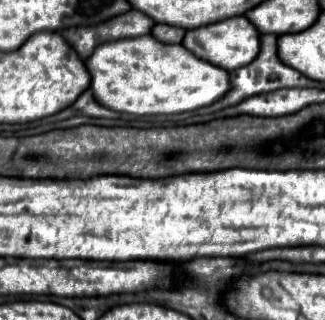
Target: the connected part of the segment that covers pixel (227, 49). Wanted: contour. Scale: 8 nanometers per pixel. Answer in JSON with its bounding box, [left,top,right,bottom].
[182,16,260,72]

